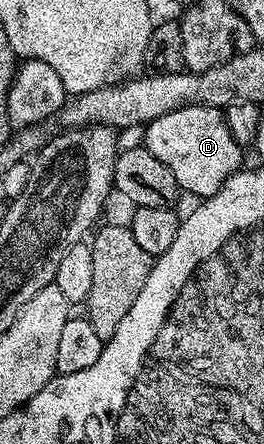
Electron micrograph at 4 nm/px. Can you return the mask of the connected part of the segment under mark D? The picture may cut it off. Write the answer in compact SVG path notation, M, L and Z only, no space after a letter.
M188 106L172 110L152 123L145 125L144 146L172 172L183 193L191 192L194 198L205 198L216 194L224 182L243 167L243 145L232 138L228 122L221 108Z

